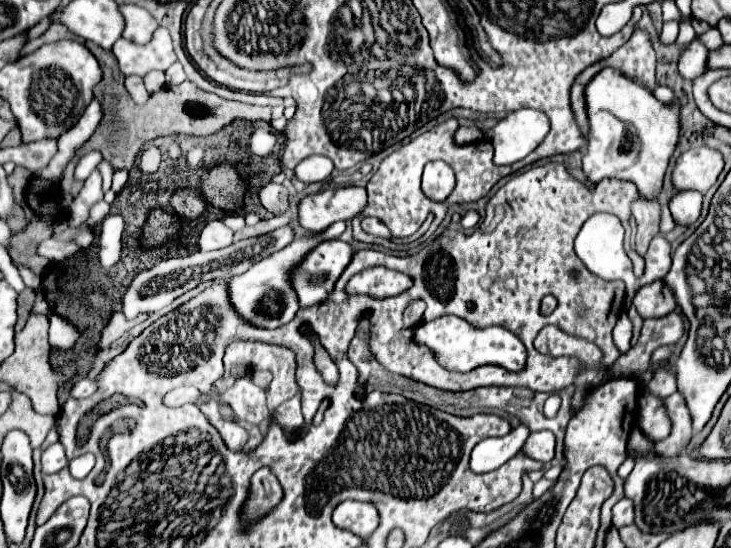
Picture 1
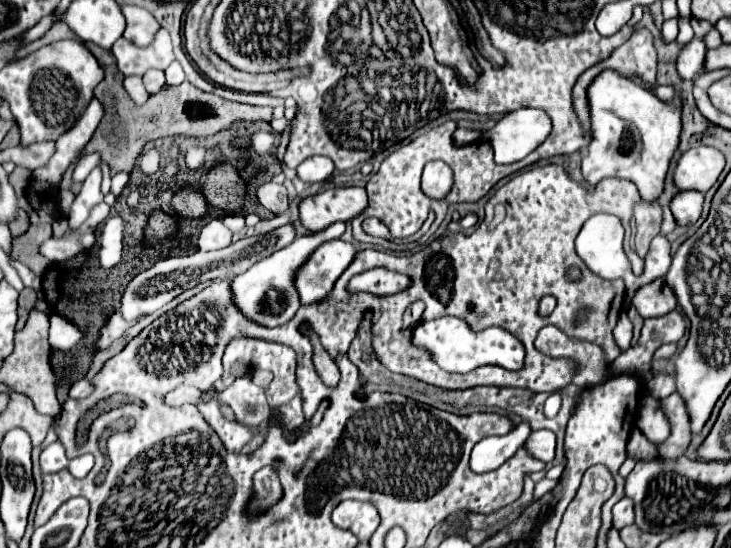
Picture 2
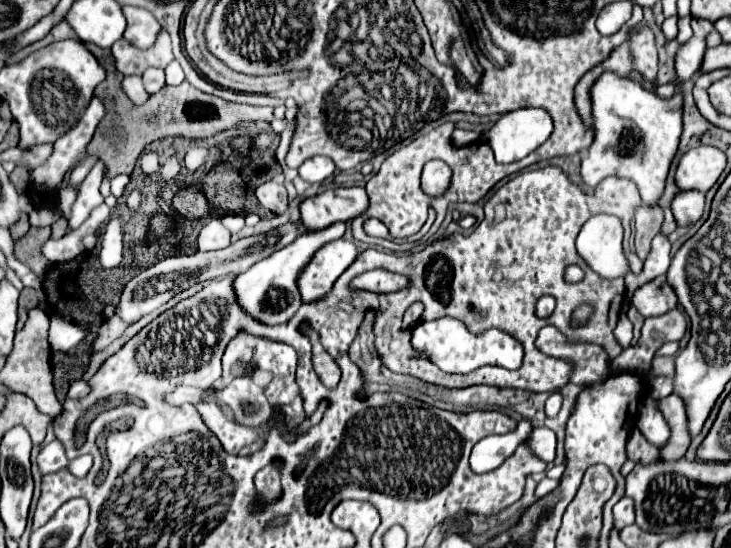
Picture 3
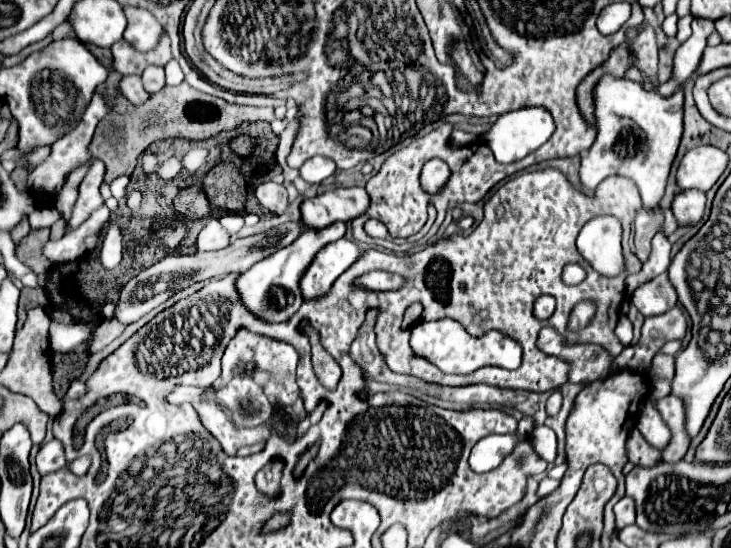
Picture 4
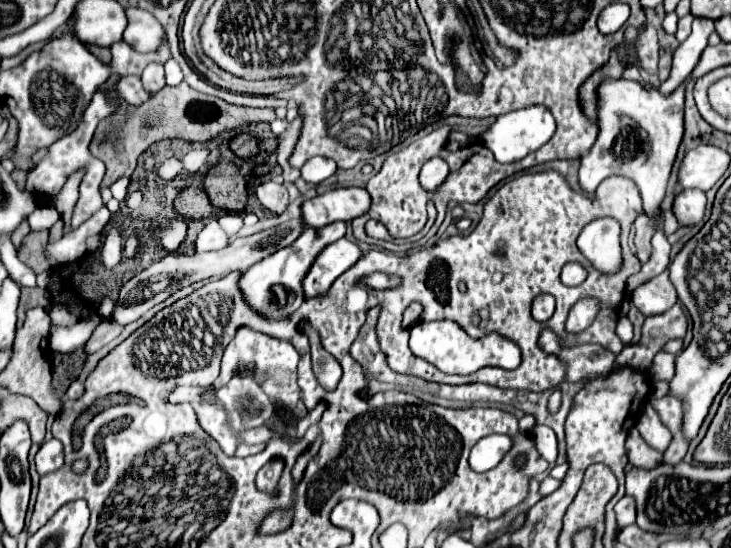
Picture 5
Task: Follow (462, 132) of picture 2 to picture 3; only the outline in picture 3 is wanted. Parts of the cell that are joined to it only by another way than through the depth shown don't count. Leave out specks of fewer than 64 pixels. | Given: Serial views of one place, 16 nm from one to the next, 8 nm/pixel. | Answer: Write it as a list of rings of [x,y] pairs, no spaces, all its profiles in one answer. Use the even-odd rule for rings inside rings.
[[[456,128],[454,134],[452,134],[452,138],[454,138],[454,144],[456,144],[456,146],[464,146],[464,144],[470,144],[470,142],[480,140],[480,134],[478,134],[478,132],[470,132],[470,130]]]

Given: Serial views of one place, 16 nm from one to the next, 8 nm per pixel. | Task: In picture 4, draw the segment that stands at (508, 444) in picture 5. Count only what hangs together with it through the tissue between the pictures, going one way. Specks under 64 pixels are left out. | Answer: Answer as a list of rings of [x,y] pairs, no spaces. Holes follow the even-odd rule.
[[[522,418],[518,422],[518,430],[514,434],[504,434],[504,436],[498,436],[498,434],[492,434],[492,436],[486,436],[482,438],[480,442],[476,442],[476,446],[472,448],[472,454],[470,454],[470,468],[474,472],[490,472],[494,470],[496,466],[502,464],[502,460],[512,454],[514,446],[528,438],[532,432],[532,418]]]

